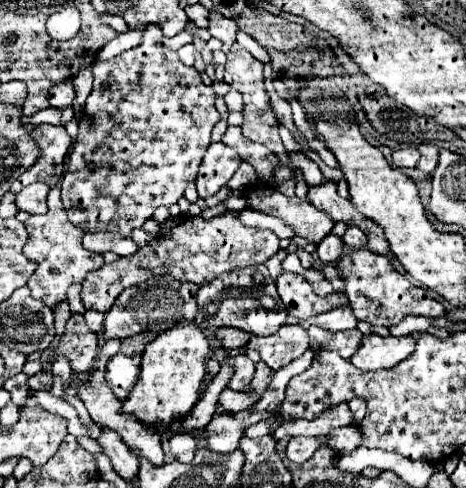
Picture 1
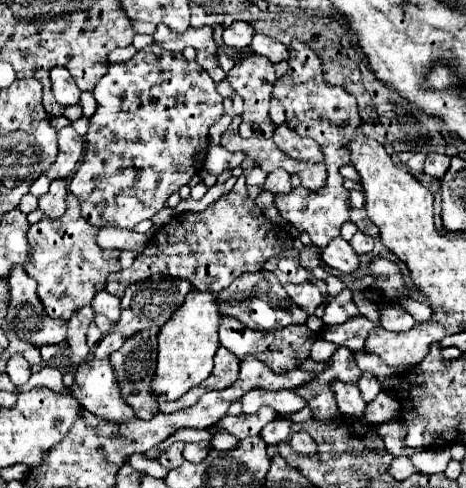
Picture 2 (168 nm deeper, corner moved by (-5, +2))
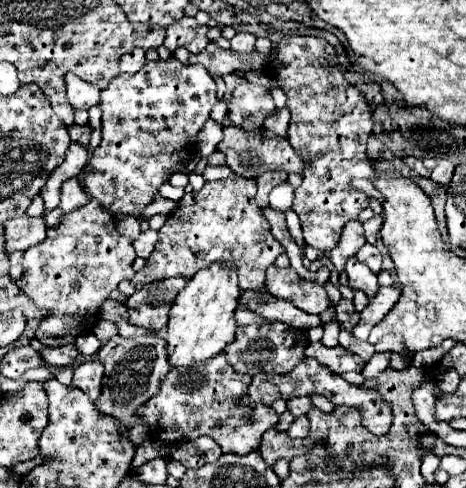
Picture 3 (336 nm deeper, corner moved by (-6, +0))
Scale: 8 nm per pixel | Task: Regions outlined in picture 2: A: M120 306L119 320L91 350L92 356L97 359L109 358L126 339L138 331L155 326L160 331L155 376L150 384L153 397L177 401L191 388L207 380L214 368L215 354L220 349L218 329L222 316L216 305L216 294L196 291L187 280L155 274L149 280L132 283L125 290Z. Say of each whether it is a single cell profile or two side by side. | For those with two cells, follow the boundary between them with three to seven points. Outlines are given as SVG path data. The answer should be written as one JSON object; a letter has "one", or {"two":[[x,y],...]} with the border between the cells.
{"A":{"two":[[194,290],[185,297],[184,301],[160,328]]}}

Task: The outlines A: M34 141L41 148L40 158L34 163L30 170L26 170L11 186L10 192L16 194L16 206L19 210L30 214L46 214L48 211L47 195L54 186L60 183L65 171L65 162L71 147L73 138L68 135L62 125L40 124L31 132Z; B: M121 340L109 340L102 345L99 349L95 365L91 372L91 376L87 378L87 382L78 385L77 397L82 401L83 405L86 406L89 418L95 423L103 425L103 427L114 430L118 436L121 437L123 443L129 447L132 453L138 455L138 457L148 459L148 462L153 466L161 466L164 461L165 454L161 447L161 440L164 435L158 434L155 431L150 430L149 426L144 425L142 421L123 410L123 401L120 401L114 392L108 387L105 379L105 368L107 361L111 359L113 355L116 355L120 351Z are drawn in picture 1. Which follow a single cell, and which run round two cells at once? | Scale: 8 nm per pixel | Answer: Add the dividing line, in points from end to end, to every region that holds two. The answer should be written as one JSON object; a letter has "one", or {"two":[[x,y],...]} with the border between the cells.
{"A":{"two":[[51,187],[45,182],[36,181],[24,186],[16,194]]},"B":"one"}

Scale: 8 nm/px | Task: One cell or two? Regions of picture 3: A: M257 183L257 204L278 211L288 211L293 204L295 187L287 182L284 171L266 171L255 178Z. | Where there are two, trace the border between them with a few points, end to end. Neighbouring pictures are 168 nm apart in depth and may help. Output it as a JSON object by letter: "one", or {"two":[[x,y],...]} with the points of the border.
{"A":{"two":[[286,182],[278,184],[268,194],[269,205]]}}

